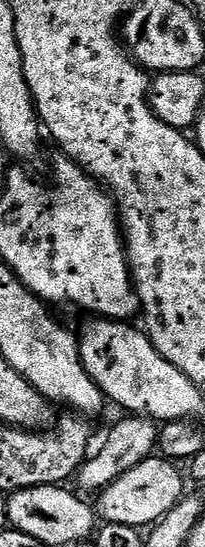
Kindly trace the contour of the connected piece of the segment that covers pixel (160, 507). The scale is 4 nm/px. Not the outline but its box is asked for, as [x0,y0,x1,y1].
[96,455,184,527]

